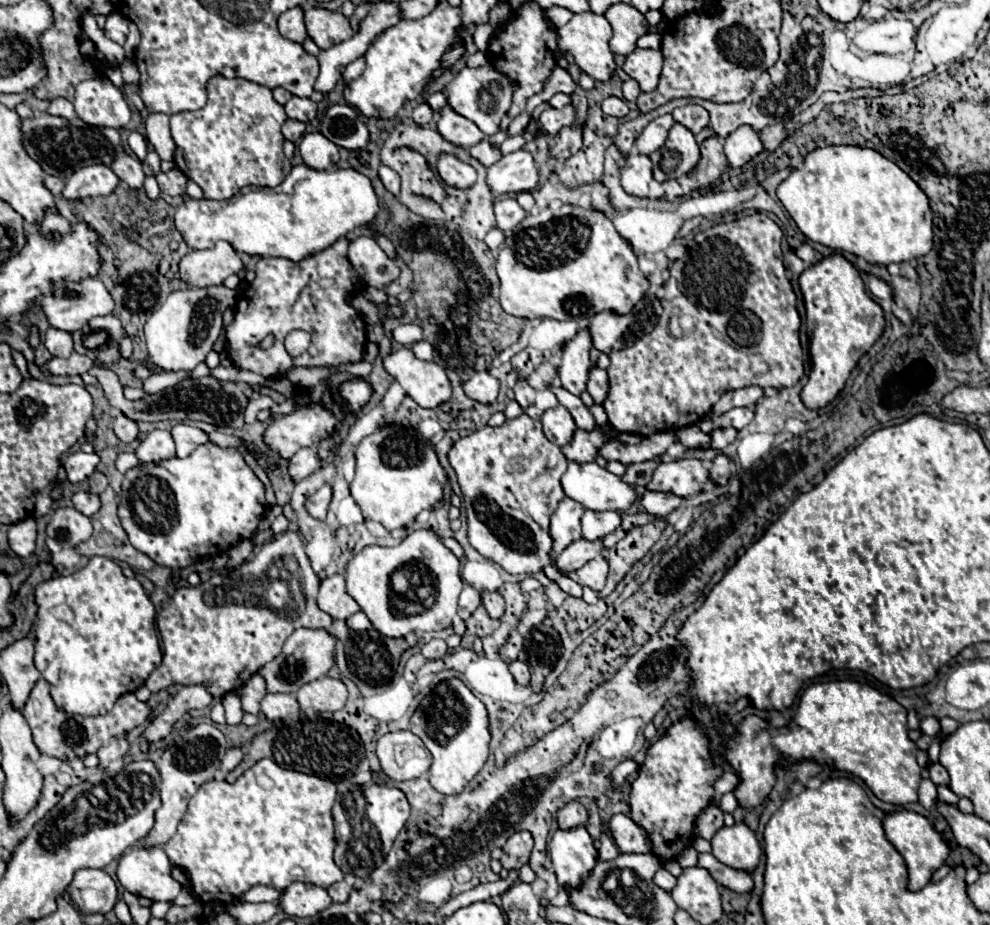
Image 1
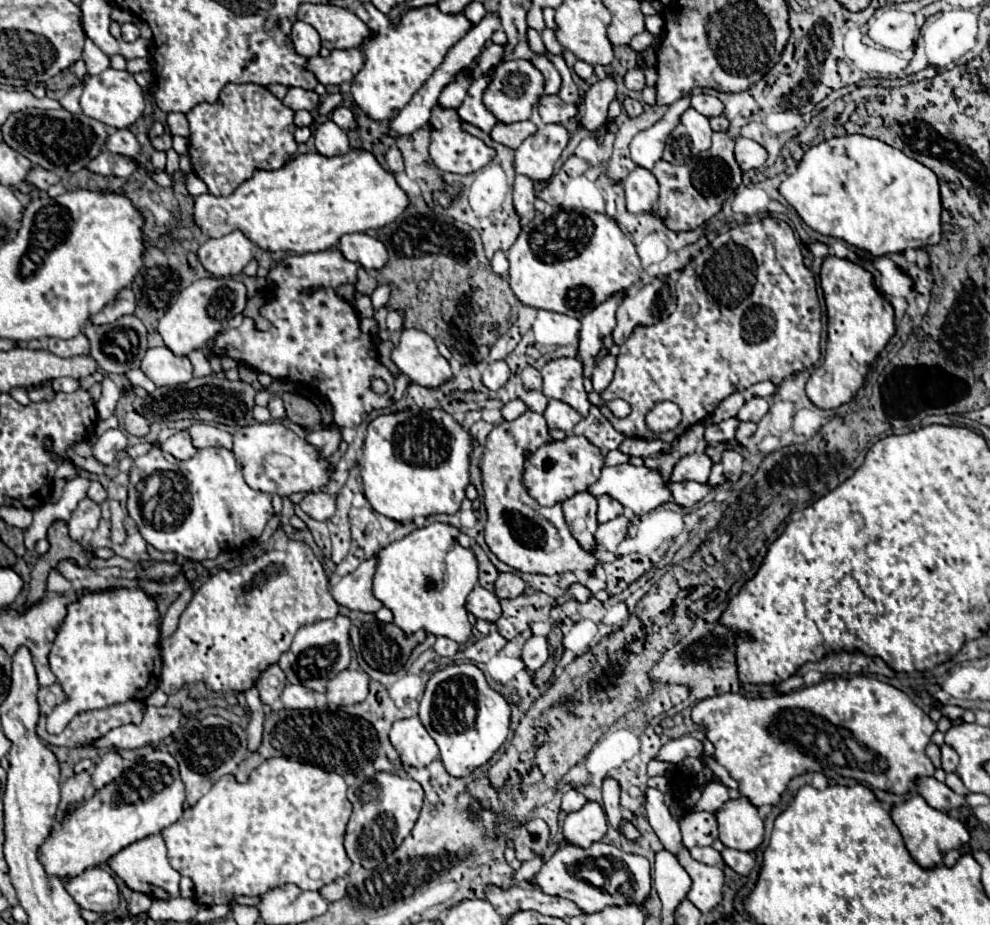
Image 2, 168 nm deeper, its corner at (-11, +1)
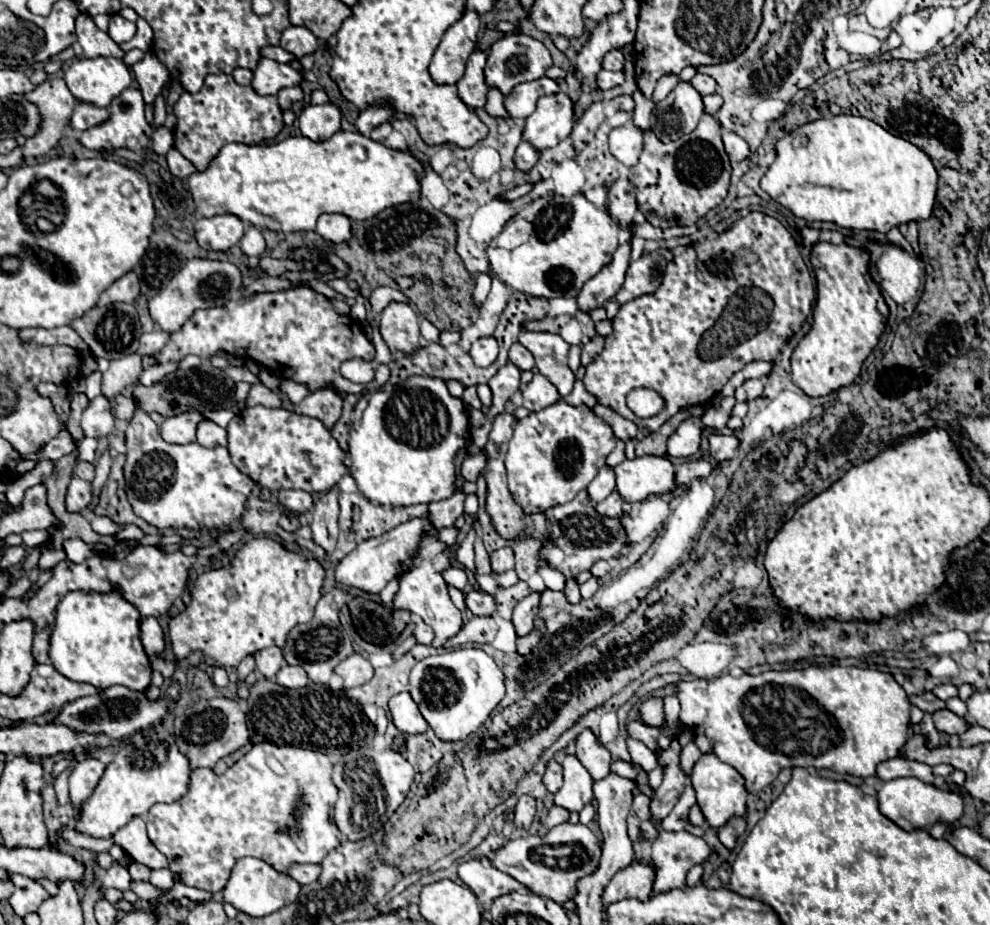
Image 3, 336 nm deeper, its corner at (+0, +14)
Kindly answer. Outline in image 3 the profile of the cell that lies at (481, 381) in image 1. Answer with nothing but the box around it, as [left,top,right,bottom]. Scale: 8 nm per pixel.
[470,336,498,366]

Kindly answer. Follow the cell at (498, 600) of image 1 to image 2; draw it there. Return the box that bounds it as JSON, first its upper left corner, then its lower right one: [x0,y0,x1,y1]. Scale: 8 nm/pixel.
[495,573,525,599]

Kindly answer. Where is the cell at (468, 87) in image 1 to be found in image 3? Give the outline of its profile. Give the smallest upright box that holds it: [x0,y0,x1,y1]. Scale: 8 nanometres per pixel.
[484,32,552,94]

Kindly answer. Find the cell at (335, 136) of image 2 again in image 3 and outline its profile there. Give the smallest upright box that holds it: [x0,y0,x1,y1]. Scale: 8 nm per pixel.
[298,104,340,142]

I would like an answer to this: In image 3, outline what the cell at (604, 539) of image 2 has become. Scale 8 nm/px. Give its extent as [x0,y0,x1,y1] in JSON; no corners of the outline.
[596,490,624,518]

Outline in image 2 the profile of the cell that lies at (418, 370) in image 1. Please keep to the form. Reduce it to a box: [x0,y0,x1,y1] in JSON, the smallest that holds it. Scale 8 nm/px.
[391,329,453,389]

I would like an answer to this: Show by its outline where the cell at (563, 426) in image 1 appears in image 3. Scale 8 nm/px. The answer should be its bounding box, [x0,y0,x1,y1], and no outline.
[522,372,562,412]

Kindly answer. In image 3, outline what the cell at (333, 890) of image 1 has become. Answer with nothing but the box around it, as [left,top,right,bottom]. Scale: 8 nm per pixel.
[288,864,320,884]

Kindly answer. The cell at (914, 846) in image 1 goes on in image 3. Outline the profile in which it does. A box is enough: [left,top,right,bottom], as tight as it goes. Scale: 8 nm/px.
[878,778,962,830]

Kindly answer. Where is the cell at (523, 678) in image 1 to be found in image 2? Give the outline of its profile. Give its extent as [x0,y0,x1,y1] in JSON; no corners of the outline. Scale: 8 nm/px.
[523,637,549,673]

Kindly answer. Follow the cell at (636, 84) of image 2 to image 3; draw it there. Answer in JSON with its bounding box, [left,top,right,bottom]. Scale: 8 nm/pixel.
[602,50,624,70]

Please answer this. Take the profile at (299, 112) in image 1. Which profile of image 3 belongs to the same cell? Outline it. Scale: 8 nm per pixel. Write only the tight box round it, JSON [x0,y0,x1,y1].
[252,58,302,94]

